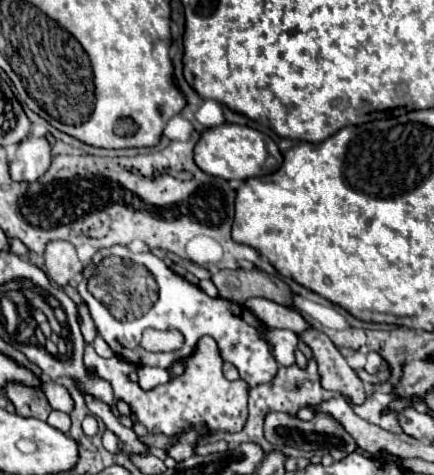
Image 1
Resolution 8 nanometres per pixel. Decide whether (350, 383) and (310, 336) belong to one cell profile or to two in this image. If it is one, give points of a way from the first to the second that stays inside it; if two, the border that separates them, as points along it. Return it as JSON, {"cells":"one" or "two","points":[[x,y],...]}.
{"cells":"one","points":[[339,363],[321,336]]}

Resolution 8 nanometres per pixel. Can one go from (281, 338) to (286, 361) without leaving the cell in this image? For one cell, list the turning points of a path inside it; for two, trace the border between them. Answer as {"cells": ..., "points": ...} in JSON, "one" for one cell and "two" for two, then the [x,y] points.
{"cells":"one","points":[[283,350]]}

